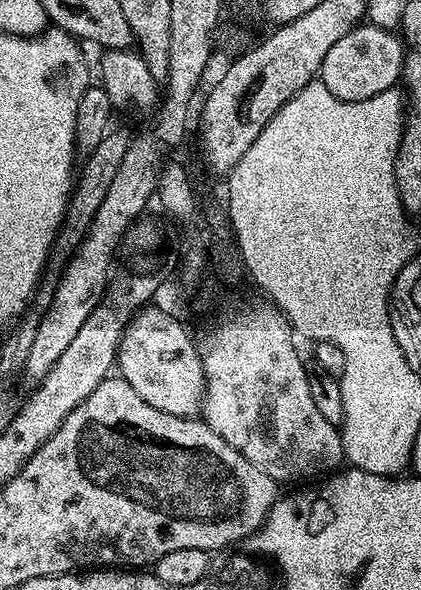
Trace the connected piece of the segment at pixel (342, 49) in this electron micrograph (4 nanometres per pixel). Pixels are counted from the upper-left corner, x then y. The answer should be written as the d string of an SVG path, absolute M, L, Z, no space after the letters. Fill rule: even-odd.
M363 22L358 28L345 34L345 38L337 41L329 54L325 54L321 79L324 86L337 98L361 102L400 83L404 55L404 41L395 32L386 32L384 28Z

